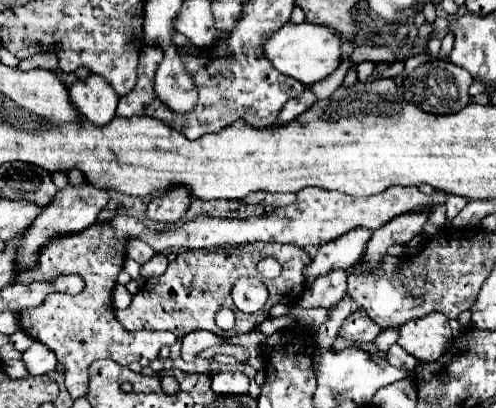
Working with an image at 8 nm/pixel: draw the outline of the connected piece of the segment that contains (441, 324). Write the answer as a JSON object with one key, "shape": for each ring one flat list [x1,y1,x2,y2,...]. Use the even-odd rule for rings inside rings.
{"shape":[[427,314,419,320,411,320,399,328,399,340,397,344,415,356,419,362,431,362,443,356,447,352,447,346,451,344,451,326,449,320,439,314]]}

